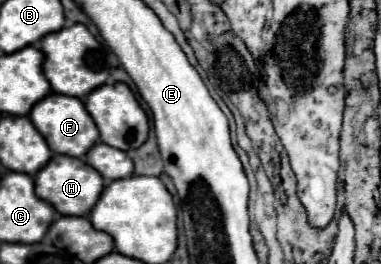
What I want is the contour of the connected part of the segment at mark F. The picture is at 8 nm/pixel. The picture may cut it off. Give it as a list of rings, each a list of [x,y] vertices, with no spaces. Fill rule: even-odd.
[[[50,93],[48,97],[44,97],[34,105],[34,109],[30,111],[30,119],[36,125],[36,129],[44,135],[46,143],[54,153],[84,157],[90,151],[90,147],[98,141],[98,127],[90,117],[90,113],[86,111],[84,103],[68,95]]]

